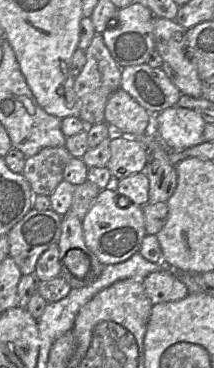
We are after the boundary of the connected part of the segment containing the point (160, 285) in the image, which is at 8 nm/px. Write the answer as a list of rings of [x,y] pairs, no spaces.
[[[163,267],[148,274],[143,285],[152,305],[183,299],[189,294],[187,286],[176,276],[176,271]]]

